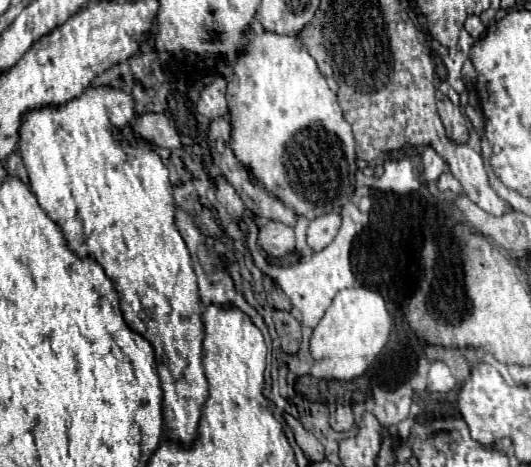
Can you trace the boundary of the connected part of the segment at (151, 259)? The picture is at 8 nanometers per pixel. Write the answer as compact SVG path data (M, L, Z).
M109 86L87 88L81 98L71 100L65 106L27 112L21 126L19 148L39 206L53 222L57 222L57 226L61 226L65 242L75 256L93 256L103 266L119 294L125 322L153 346L163 388L167 436L175 444L189 448L197 438L201 408L209 396L203 372L203 308L189 250L175 228L169 172L149 146L145 154L143 148L129 148L121 138L121 130L133 114L133 98L129 94Z

